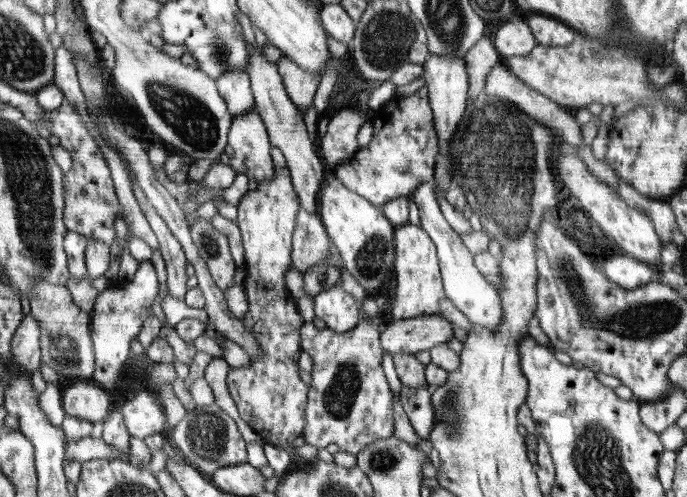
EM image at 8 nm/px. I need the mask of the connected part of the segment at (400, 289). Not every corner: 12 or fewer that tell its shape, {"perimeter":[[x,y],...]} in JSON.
{"perimeter":[[396,226],[394,320],[471,322],[443,286],[438,249],[422,226]]}

